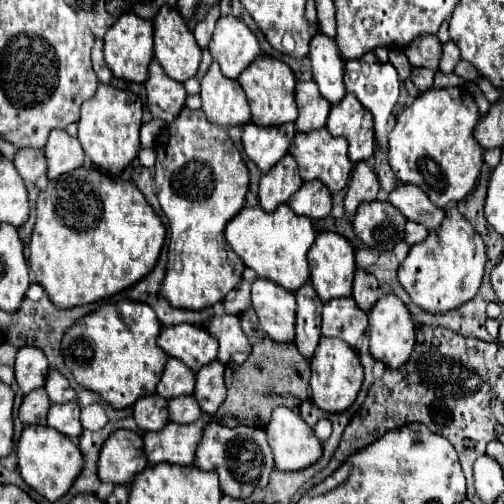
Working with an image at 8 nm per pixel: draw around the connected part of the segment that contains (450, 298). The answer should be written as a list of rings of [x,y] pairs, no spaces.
[[[452,205],[438,231],[430,231],[422,243],[410,247],[406,259],[400,263],[398,281],[408,291],[410,299],[428,313],[446,313],[478,293],[486,263],[482,237]]]

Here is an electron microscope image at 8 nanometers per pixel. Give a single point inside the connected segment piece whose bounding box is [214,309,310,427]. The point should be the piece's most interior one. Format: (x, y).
(275, 374)

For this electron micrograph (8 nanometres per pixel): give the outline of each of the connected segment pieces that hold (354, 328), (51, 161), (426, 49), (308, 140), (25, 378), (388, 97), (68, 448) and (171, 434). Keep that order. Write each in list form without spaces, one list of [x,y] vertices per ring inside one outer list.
[[[338,297],[324,303],[322,311],[322,335],[338,337],[346,341],[352,349],[356,349],[358,341],[366,333],[368,317],[354,303],[352,297]]]
[[[54,129],[44,147],[48,161],[48,179],[56,179],[64,173],[70,173],[84,163],[84,151],[76,137],[70,137],[64,129]]]
[[[424,35],[424,37],[414,39],[404,49],[404,53],[412,67],[428,67],[436,71],[442,57],[442,43],[438,41],[436,35]]]
[[[318,129],[318,131],[308,131],[308,133],[296,133],[290,145],[290,155],[298,161],[298,169],[300,169],[300,177],[304,181],[312,181],[312,179],[320,179],[332,193],[340,191],[346,187],[348,179],[350,179],[350,171],[352,171],[352,163],[348,159],[348,143],[342,137],[332,137],[326,129]]]
[[[22,347],[18,349],[16,363],[14,363],[14,375],[16,383],[22,389],[22,393],[30,393],[32,389],[38,389],[44,385],[48,375],[48,361],[40,349],[34,347]]]
[[[366,53],[362,59],[346,61],[344,87],[348,93],[356,95],[356,99],[374,115],[376,135],[388,135],[388,119],[392,115],[400,91],[400,79],[396,67],[392,63],[378,63],[378,59],[372,53]]]
[[[26,425],[16,441],[16,455],[18,455],[18,471],[26,485],[30,485],[38,495],[46,497],[48,501],[60,499],[82,469],[82,455],[74,441],[70,441],[60,431],[46,427],[46,425]]]
[[[202,417],[190,425],[180,425],[168,421],[160,431],[148,431],[142,435],[144,451],[150,465],[174,463],[174,465],[192,465],[196,445],[202,437],[202,429],[208,417]]]

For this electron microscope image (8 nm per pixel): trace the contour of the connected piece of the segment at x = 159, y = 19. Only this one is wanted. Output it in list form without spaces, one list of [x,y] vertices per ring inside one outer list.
[[[162,5],[154,17],[154,57],[180,83],[194,77],[202,59],[202,51],[186,21],[168,5]]]

